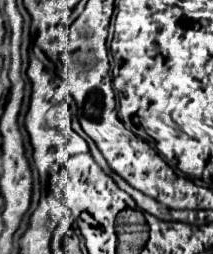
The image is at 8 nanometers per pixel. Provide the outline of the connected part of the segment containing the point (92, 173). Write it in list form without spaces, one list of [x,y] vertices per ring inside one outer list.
[[[79,154],[65,162],[67,184],[63,186],[63,202],[71,210],[73,218],[77,220],[81,212],[89,212],[101,226],[115,226],[115,218],[125,208],[135,208],[135,202],[117,188],[117,184],[107,176],[91,158],[91,154]]]

